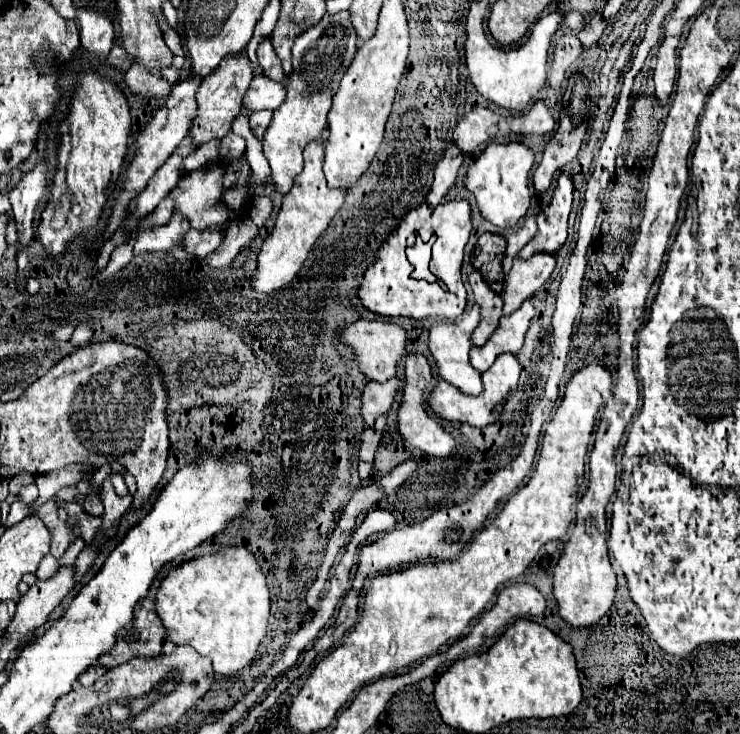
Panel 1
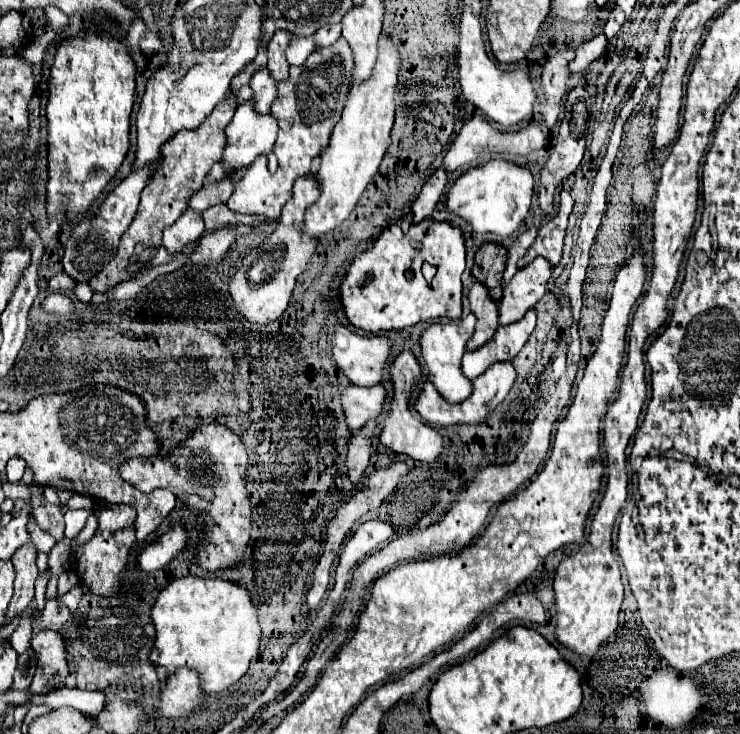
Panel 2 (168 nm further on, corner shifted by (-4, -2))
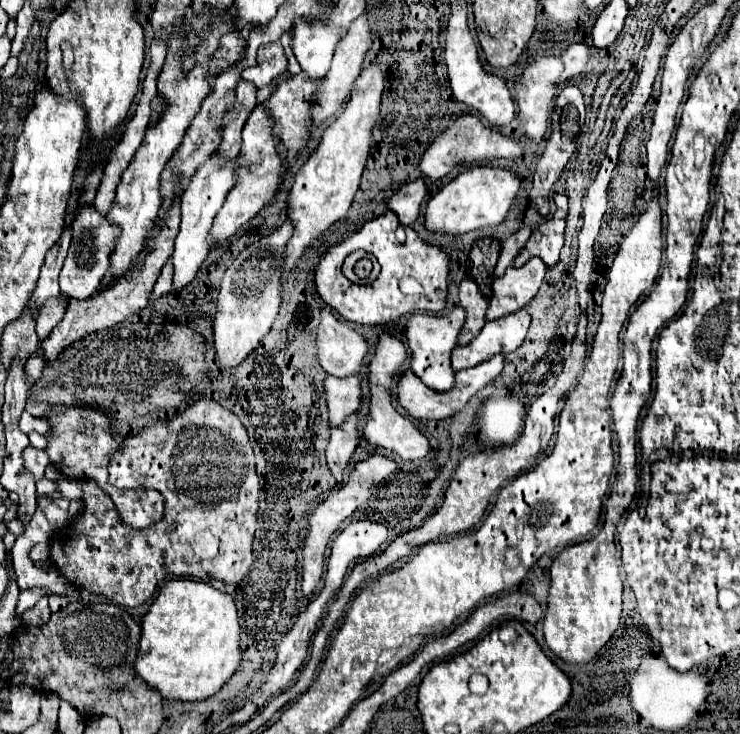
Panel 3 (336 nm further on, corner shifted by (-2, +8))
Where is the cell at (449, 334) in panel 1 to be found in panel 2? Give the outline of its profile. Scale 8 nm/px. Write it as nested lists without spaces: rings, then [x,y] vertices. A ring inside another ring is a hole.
[[[470,313],[458,321],[434,323],[420,337],[422,357],[426,359],[426,365],[430,371],[428,379],[436,385],[440,395],[450,403],[460,403],[460,401],[468,399],[468,395],[472,393],[472,381],[468,381],[468,377],[462,373],[460,363],[462,363],[462,355],[466,353],[466,343],[474,333],[474,323],[476,323],[476,317]]]

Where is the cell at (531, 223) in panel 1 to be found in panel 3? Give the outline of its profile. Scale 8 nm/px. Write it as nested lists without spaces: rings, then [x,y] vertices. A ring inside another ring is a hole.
[[[522,227],[522,229],[518,229],[514,235],[510,235],[510,237],[502,243],[500,259],[498,259],[496,269],[494,269],[496,277],[502,277],[502,273],[506,271],[506,267],[508,267],[508,265],[512,265],[514,257],[516,257],[516,255],[520,253],[520,249],[526,245],[528,237],[530,237],[530,227]]]

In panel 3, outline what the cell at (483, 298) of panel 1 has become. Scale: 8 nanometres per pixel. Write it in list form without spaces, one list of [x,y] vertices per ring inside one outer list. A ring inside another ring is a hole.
[[[472,279],[460,283],[460,305],[466,311],[466,323],[458,335],[458,345],[468,345],[486,323],[486,299],[478,291],[478,285]]]

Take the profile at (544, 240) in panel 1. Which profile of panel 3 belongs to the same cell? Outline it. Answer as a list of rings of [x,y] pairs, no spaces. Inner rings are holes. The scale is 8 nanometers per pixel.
[[[554,195],[554,203],[556,203],[554,215],[542,225],[532,229],[532,237],[528,239],[524,249],[518,253],[518,257],[514,259],[514,267],[522,267],[532,257],[540,257],[548,267],[558,263],[558,255],[564,245],[568,199],[566,195]]]

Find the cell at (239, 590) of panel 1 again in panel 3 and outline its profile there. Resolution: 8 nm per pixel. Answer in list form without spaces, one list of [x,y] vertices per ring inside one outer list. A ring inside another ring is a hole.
[[[170,579],[150,605],[142,619],[142,639],[134,673],[162,699],[168,701],[202,701],[212,697],[220,687],[234,675],[242,659],[240,651],[240,623],[234,599],[228,593],[216,591],[204,581],[192,579]]]

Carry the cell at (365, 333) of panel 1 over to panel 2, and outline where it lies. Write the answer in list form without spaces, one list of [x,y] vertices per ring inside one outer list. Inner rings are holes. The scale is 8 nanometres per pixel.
[[[336,325],[332,355],[352,385],[372,387],[382,381],[384,365],[390,357],[392,341],[386,335],[358,335],[344,325]]]

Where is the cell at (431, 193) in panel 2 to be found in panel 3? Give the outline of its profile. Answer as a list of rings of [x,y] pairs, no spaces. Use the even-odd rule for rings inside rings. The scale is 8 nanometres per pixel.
[[[416,179],[412,183],[402,185],[400,191],[390,197],[388,209],[392,213],[396,213],[396,217],[402,225],[412,225],[418,217],[420,203],[424,197],[426,197],[426,185],[422,179]]]

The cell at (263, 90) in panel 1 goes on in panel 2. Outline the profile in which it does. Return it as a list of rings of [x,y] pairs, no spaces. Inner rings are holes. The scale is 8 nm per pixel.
[[[252,99],[238,105],[232,121],[226,127],[228,145],[222,155],[230,171],[236,171],[244,165],[246,167],[252,165],[252,161],[260,153],[268,155],[276,141],[276,131],[278,131],[276,119],[270,113],[260,115],[254,109]]]

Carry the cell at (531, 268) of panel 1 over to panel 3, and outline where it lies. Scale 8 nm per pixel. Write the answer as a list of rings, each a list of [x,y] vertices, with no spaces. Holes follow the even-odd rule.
[[[534,257],[524,267],[508,267],[504,277],[494,279],[492,283],[492,297],[486,311],[486,321],[500,319],[514,311],[526,307],[534,295],[538,293],[542,279],[546,273],[546,265]]]

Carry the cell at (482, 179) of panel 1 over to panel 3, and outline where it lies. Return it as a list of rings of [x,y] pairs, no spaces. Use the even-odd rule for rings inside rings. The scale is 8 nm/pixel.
[[[472,167],[444,185],[426,205],[424,227],[430,233],[462,235],[474,229],[500,225],[510,211],[514,197],[520,189],[520,179],[516,173],[500,167]]]

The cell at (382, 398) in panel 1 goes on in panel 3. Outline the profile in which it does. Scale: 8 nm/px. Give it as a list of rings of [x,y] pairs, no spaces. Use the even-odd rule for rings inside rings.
[[[332,377],[324,379],[324,393],[326,393],[326,407],[328,419],[332,425],[342,425],[348,415],[356,413],[360,407],[362,391],[360,391],[360,377]]]

